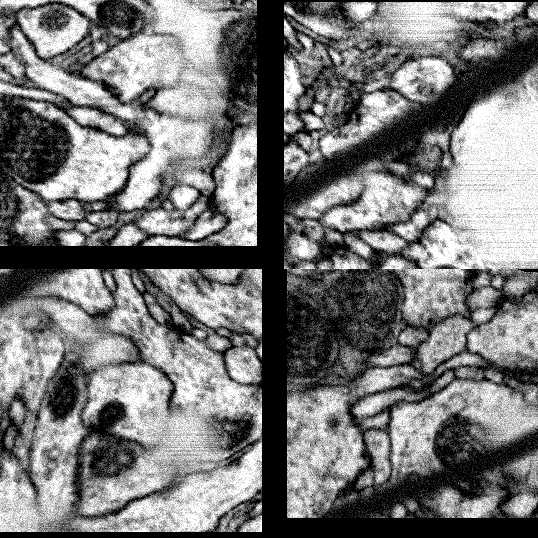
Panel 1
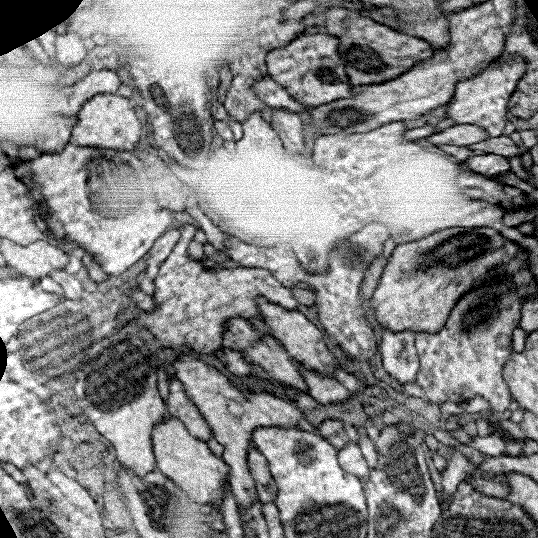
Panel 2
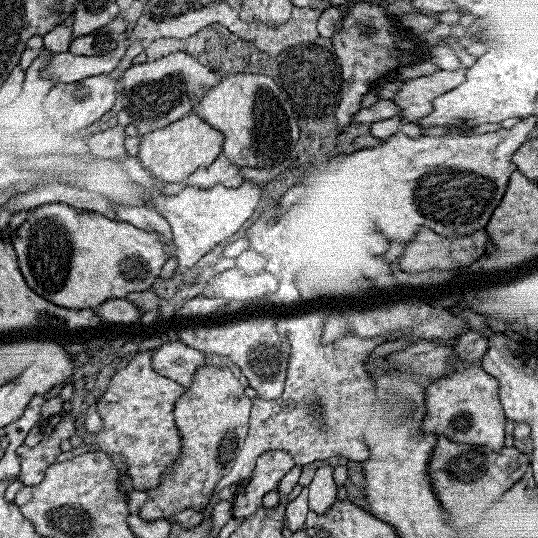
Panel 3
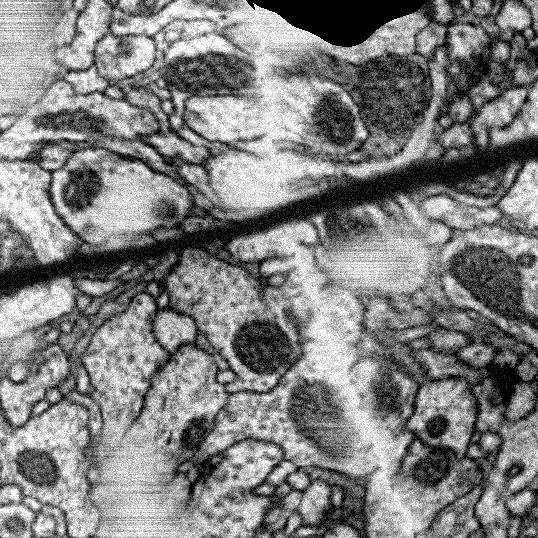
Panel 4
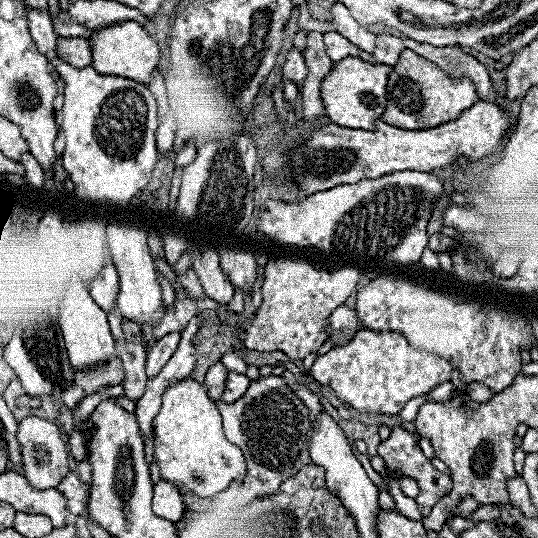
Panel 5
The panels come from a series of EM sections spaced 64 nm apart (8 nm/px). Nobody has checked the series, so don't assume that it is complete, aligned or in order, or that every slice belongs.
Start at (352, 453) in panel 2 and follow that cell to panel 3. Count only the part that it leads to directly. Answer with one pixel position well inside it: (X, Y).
(122, 311)

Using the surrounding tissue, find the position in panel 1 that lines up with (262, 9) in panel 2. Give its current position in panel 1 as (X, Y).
(217, 404)

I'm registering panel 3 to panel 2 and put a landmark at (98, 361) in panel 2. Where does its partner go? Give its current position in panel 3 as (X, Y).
(277, 110)

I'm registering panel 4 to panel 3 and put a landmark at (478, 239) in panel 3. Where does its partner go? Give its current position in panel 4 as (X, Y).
(483, 211)

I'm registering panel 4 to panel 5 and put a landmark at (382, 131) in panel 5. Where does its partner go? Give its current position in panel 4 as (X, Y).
(408, 431)

